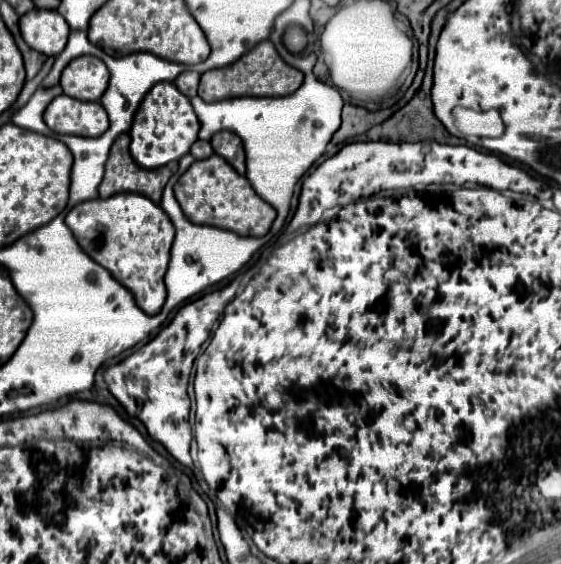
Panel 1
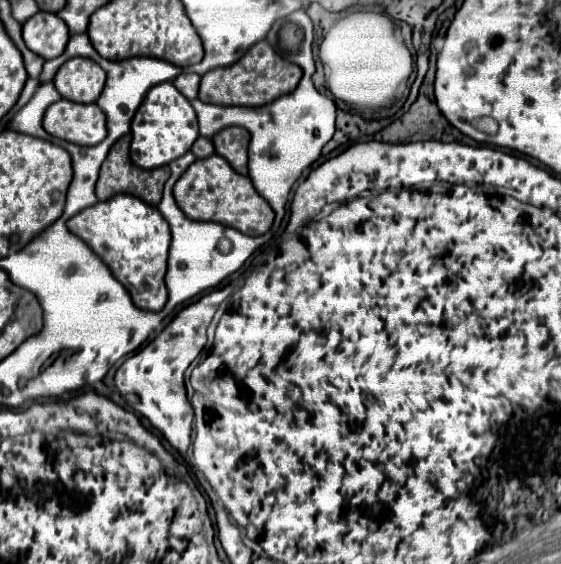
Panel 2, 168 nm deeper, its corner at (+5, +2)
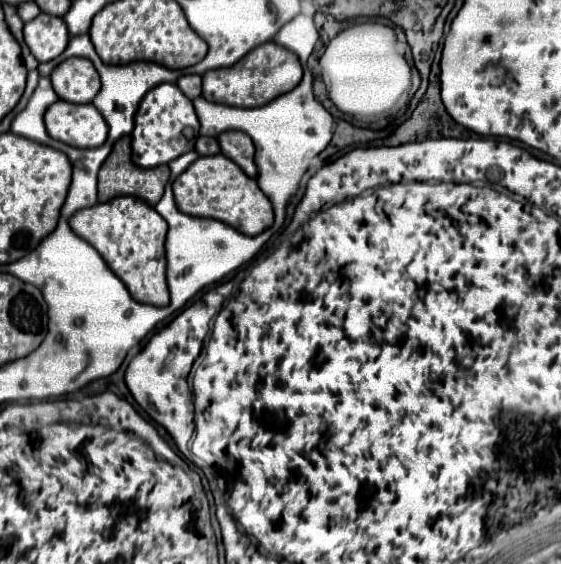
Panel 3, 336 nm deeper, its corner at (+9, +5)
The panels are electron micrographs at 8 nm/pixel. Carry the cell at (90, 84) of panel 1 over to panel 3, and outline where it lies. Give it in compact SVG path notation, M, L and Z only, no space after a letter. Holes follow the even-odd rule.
M72 57L62 61L50 75L52 87L62 101L92 103L100 91L100 77L88 59Z

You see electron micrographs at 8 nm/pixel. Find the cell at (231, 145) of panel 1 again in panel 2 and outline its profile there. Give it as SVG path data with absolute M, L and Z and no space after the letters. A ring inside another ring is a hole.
M232 126L220 130L212 142L216 148L216 154L228 160L228 164L238 172L238 174L248 174L248 140L250 134L244 128Z

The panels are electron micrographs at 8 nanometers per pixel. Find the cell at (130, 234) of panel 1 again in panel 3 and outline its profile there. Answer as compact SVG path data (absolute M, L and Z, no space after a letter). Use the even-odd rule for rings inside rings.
M114 197L106 203L98 203L74 213L70 217L70 227L102 255L106 265L124 281L130 295L138 303L156 307L166 307L170 303L164 255L168 225L152 205L136 197Z

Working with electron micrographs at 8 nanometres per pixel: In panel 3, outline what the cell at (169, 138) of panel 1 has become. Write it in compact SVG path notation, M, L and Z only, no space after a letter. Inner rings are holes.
M162 83L142 99L132 131L132 161L140 167L158 167L194 149L200 121L192 101L174 83Z

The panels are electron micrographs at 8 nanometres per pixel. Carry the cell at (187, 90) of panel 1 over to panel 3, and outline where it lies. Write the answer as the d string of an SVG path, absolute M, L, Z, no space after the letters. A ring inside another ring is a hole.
M192 73L192 75L182 75L176 85L186 93L188 99L196 99L202 95L202 77Z

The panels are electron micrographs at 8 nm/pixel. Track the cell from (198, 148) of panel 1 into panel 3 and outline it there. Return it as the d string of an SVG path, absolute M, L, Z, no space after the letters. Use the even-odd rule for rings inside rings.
M200 137L196 141L196 151L198 155L216 155L220 153L220 145L218 145L218 139L216 137Z

